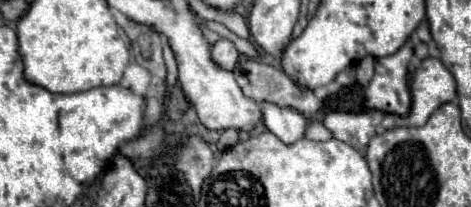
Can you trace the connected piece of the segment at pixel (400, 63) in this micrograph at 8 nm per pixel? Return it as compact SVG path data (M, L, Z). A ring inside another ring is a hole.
M408 39L394 55L378 57L374 65L374 77L366 89L366 107L384 113L396 113L406 117L410 111L408 91L408 61L412 57L412 41Z

